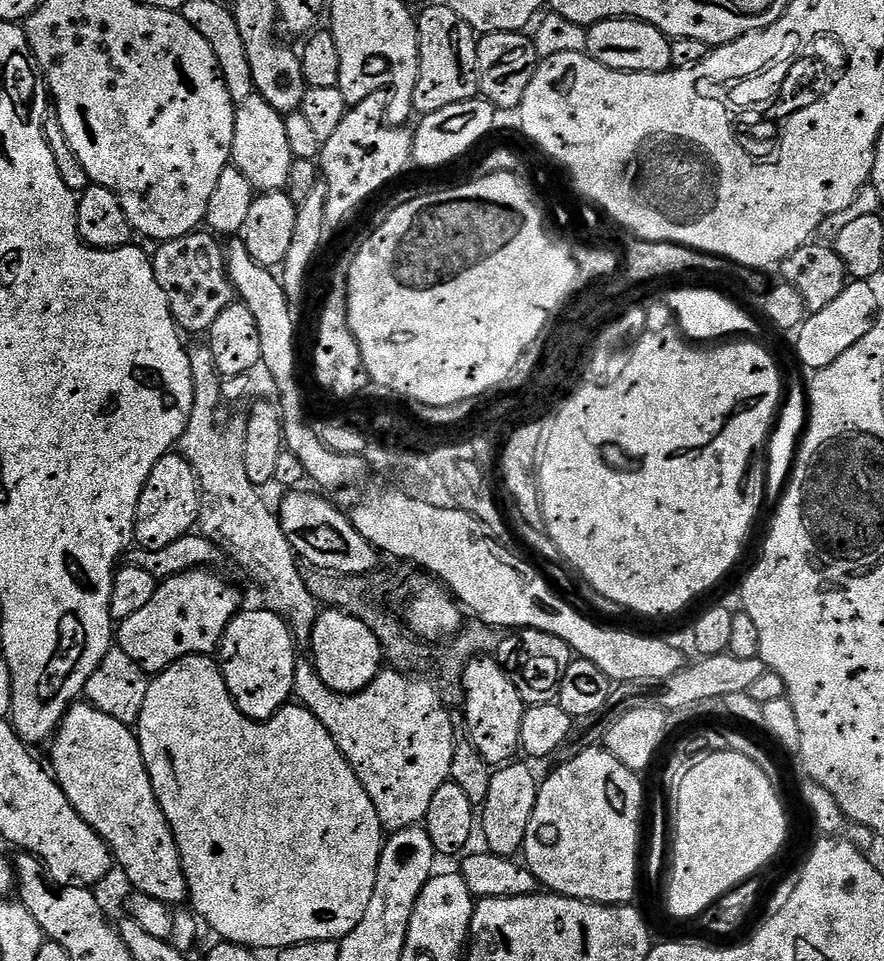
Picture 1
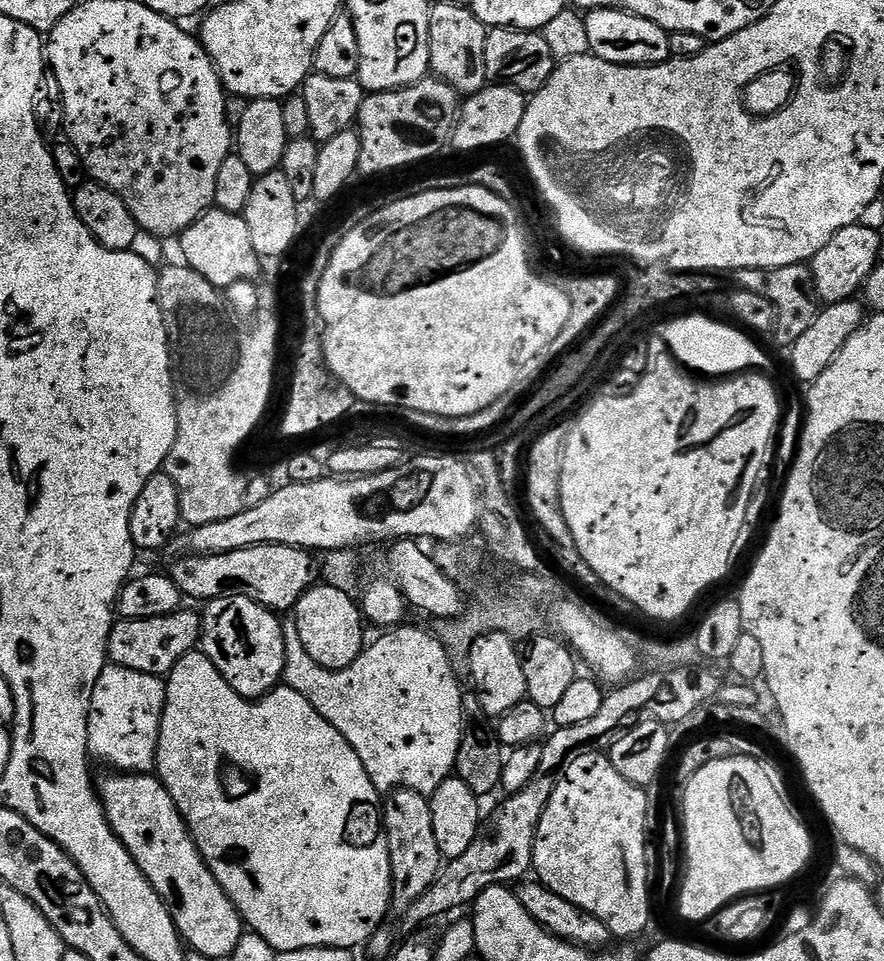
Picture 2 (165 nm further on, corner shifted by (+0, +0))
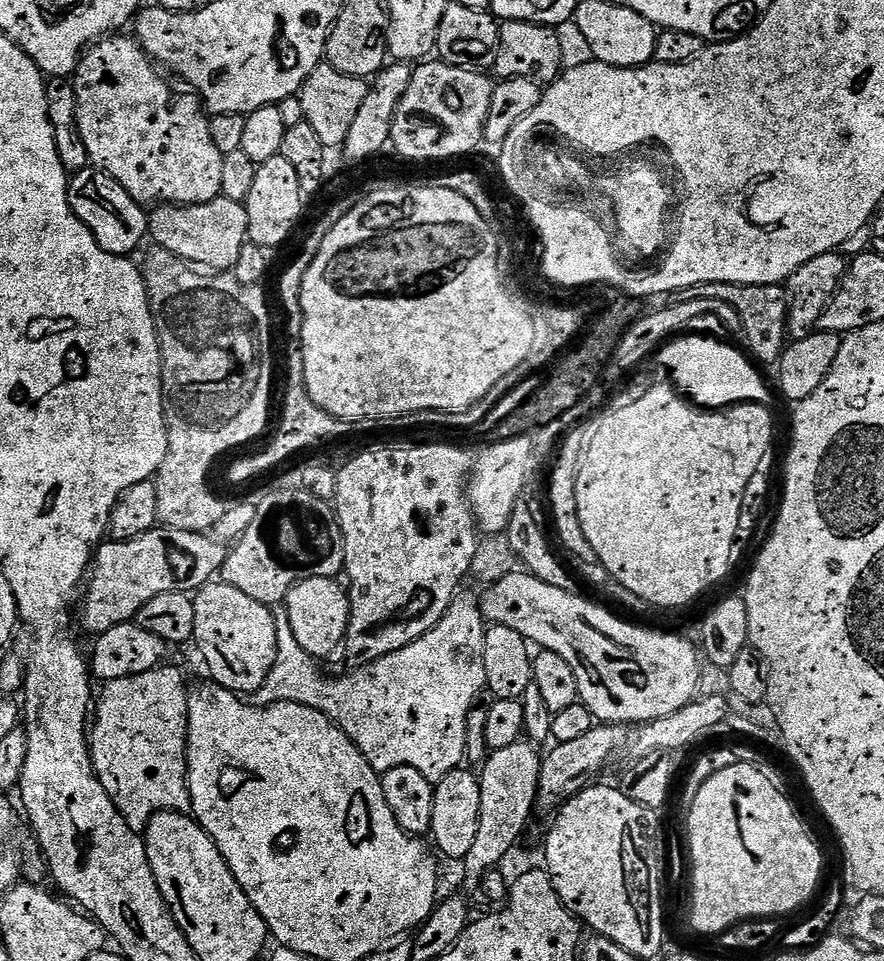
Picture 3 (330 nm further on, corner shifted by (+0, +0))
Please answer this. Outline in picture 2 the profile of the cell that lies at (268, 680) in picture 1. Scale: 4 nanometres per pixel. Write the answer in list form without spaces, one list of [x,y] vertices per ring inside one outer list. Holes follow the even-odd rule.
[[[220,596],[207,601],[205,608],[208,609],[202,612],[202,651],[218,666],[218,674],[248,700],[259,700],[277,687],[286,658],[281,617],[245,596]]]

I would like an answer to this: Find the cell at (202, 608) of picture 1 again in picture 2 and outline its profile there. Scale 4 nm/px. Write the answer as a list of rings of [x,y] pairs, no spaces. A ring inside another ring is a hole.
[[[181,610],[171,612],[162,618],[146,618],[145,620],[120,620],[113,623],[112,633],[108,635],[108,660],[118,666],[126,666],[130,670],[142,670],[142,674],[154,674],[164,678],[172,671],[187,652],[193,651],[202,640],[202,616],[199,611]]]

